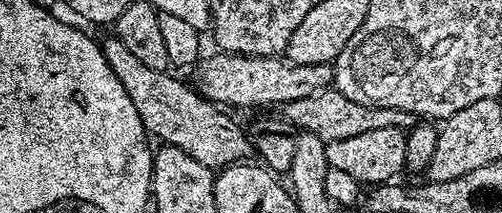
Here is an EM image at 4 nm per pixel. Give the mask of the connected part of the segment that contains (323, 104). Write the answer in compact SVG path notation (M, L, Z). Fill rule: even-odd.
M336 88L322 90L319 94L312 94L310 98L286 102L283 107L283 118L301 132L308 132L319 136L324 142L348 140L351 136L359 136L362 132L371 132L375 128L395 128L410 131L415 125L415 115L395 108L382 106L364 106L355 100L347 100ZM289 121L289 122L288 122Z

